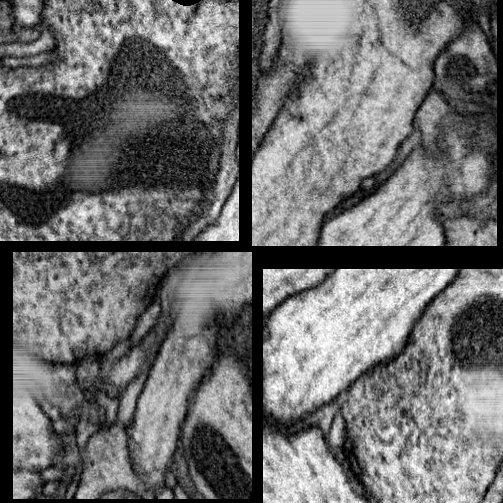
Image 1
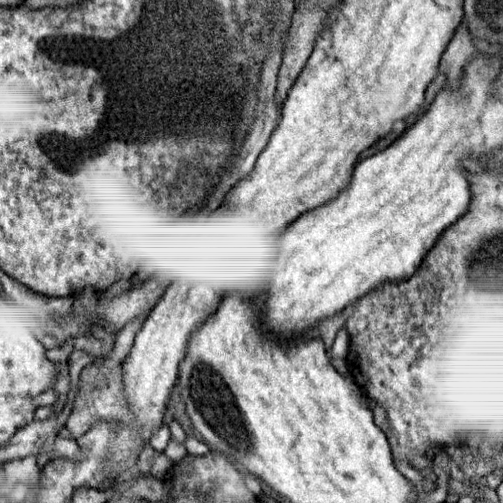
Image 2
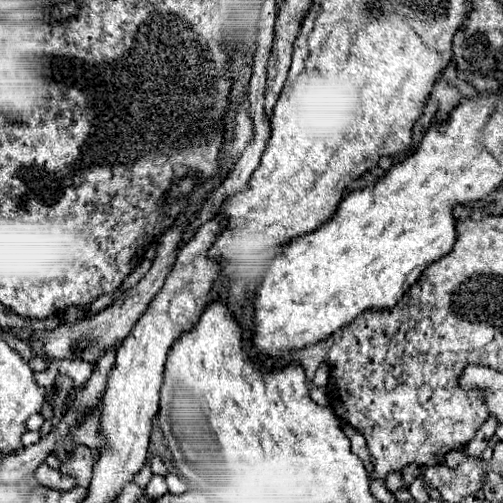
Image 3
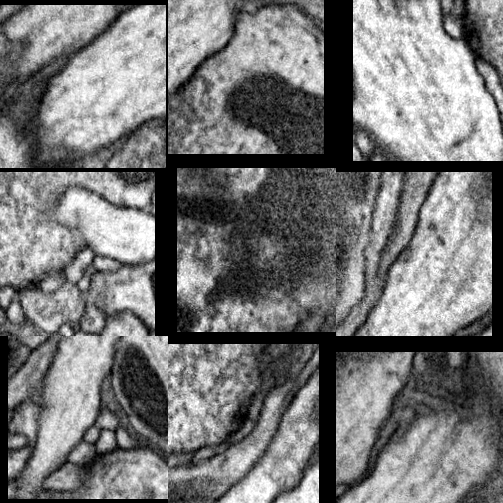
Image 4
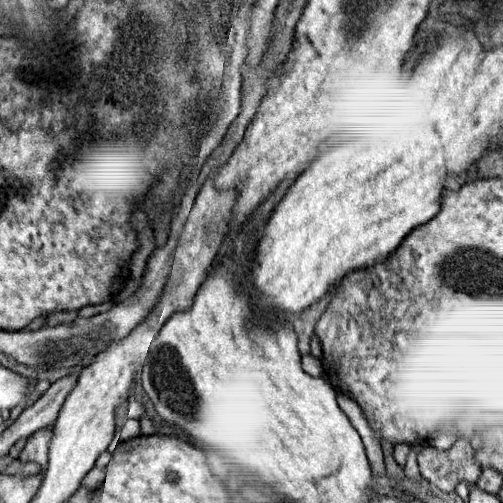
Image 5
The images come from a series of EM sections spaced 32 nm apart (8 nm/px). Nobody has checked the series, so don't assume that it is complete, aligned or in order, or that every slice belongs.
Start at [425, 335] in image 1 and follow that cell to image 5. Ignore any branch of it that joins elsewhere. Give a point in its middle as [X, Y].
[482, 267]

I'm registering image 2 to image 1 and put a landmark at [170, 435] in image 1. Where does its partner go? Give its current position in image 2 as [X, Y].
[168, 373]

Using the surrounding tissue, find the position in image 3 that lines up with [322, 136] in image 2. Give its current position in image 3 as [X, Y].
[310, 158]

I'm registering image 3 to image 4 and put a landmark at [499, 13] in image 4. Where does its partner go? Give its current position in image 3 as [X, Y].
[364, 376]

